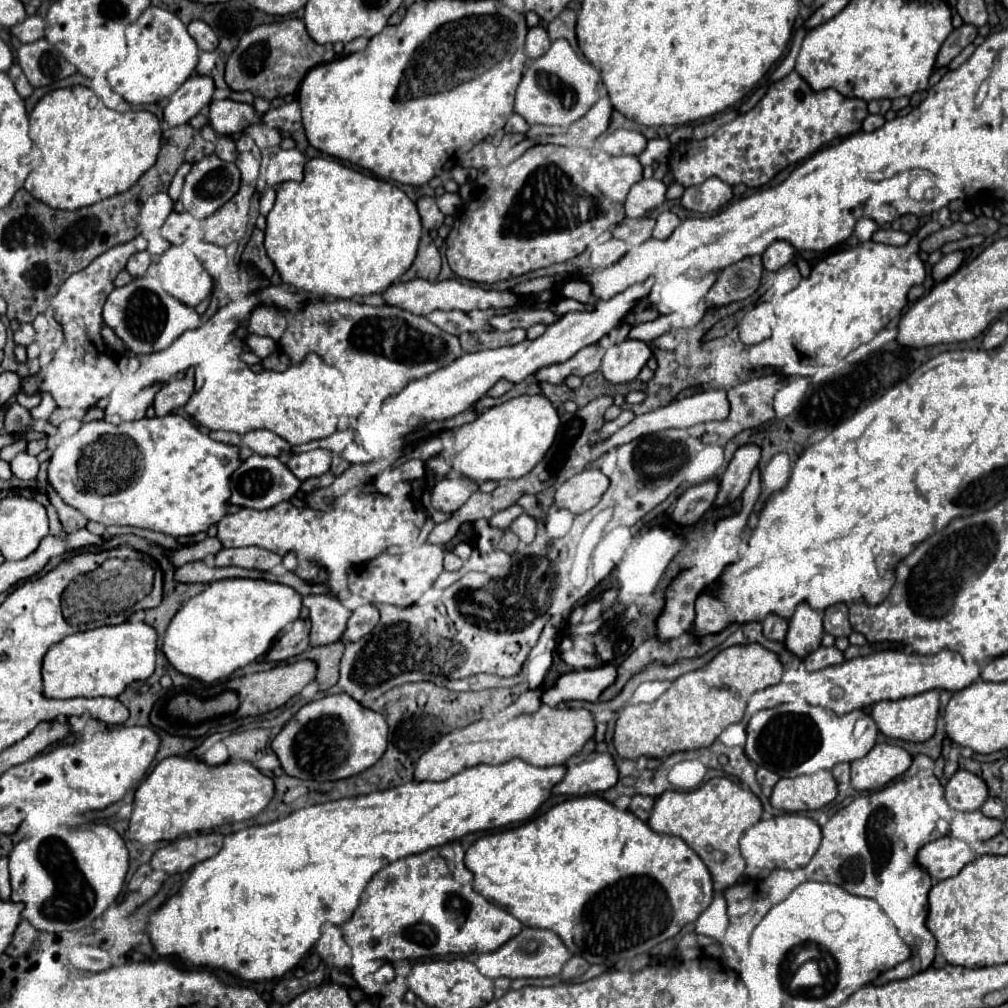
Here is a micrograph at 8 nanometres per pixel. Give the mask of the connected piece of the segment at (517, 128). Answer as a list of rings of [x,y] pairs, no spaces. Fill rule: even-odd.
[[[513,113],[511,117],[509,117],[509,121],[507,121],[507,125],[503,127],[507,133],[527,133],[529,131],[529,123],[521,117],[521,115],[517,115],[517,113]]]

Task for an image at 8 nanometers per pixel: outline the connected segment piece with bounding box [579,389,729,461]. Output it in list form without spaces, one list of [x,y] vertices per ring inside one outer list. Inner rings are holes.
[[[709,389],[709,391],[701,391],[701,393],[695,393],[691,397],[683,397],[679,401],[673,401],[665,407],[659,407],[651,413],[645,413],[645,415],[639,415],[635,417],[629,425],[625,425],[623,429],[619,429],[615,435],[611,435],[607,441],[603,443],[597,443],[593,447],[585,445],[579,453],[587,459],[587,461],[593,461],[597,457],[601,457],[603,453],[607,453],[609,449],[617,447],[617,445],[623,445],[623,443],[629,443],[633,439],[639,439],[643,435],[649,435],[649,433],[657,433],[657,431],[663,431],[663,429],[671,429],[671,427],[693,427],[697,423],[705,423],[705,421],[723,421],[727,419],[729,415],[729,401],[727,401],[727,391],[721,391],[721,389]]]

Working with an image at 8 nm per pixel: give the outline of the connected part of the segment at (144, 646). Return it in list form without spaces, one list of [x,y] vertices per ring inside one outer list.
[[[121,623],[113,627],[97,627],[93,631],[73,633],[61,643],[55,643],[43,659],[43,687],[51,699],[71,697],[119,697],[127,685],[135,681],[147,681],[155,671],[157,657],[157,631],[147,623]]]

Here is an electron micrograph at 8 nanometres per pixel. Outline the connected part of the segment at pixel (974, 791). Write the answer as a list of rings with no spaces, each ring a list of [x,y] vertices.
[[[961,769],[949,779],[945,791],[947,791],[947,803],[953,811],[977,811],[989,797],[985,781]]]

